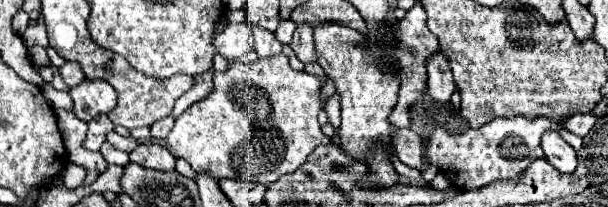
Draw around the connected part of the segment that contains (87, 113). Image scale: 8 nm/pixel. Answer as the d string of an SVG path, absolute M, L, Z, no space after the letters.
M83 81L77 87L71 87L69 95L73 99L75 115L85 123L95 115L111 111L117 99L115 89L107 81Z

